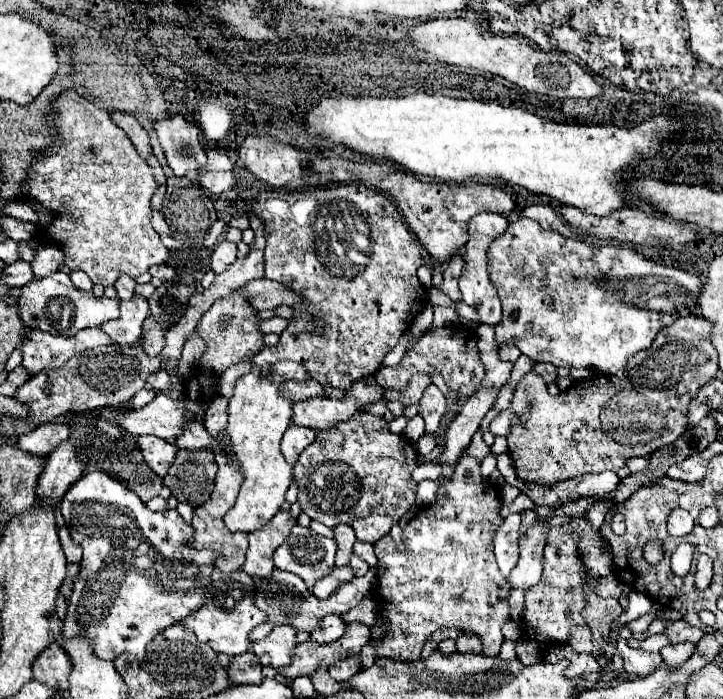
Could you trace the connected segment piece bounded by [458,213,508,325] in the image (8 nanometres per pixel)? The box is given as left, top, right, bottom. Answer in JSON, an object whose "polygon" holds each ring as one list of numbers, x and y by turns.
{"polygon":[[480,213,476,217,470,219,470,227,468,227,468,243,466,243,466,255,464,255,464,261,466,261,466,267,464,267,464,273,458,281,460,285,460,293,462,293,462,301,468,303,470,307,474,307,480,315,480,323,490,323,490,325,496,325,500,323,500,317,502,317,502,309,500,309,500,299,496,295,496,289,492,287,490,283,490,277,488,277,488,257,486,257,486,251,488,251,488,245,500,235,504,233,508,227,508,219,502,217,502,215,496,215,496,213]]}

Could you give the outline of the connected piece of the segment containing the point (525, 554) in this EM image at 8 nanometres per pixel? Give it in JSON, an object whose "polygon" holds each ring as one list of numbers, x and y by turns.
{"polygon":[[522,511,522,527,526,535,522,535,522,551,520,551,520,561,510,573,510,583,512,587,522,587,530,589,540,581,542,565,544,565,544,545,548,539,550,525,534,511]]}

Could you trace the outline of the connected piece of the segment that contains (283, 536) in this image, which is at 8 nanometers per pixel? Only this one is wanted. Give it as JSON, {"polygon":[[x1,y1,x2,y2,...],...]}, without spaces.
{"polygon":[[280,511,272,517,272,521,268,521,268,525,264,525,264,529,248,534,246,563,240,569,252,577,270,577,274,569,274,549,288,539,292,525,294,521,290,521,290,513]]}

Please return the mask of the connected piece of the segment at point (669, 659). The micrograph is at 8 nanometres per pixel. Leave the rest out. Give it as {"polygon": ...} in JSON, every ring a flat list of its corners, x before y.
{"polygon":[[678,643,678,645,668,645,668,647,664,647,664,649,660,651,660,655,662,655,662,659,664,659,668,665,678,667,678,665,682,665,684,661,690,659,690,655,694,653,694,647,696,647,696,643]]}

